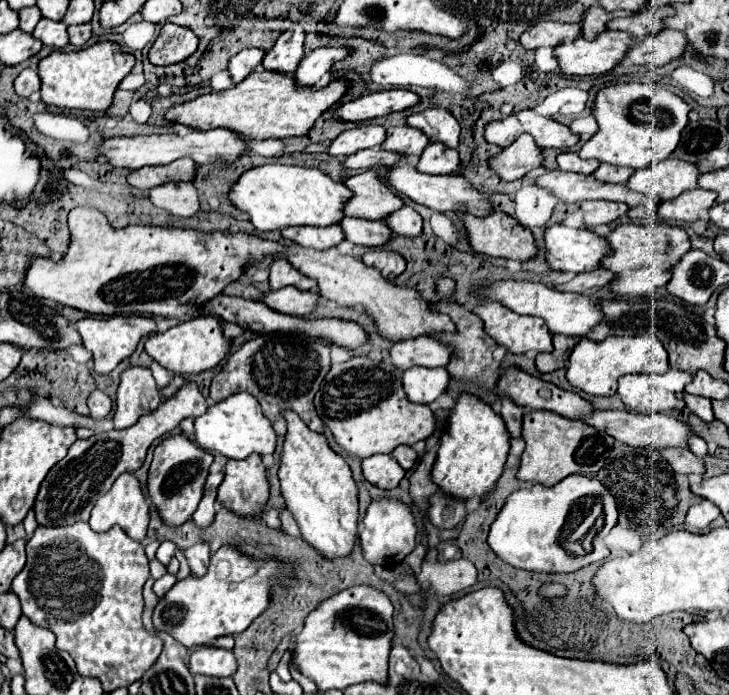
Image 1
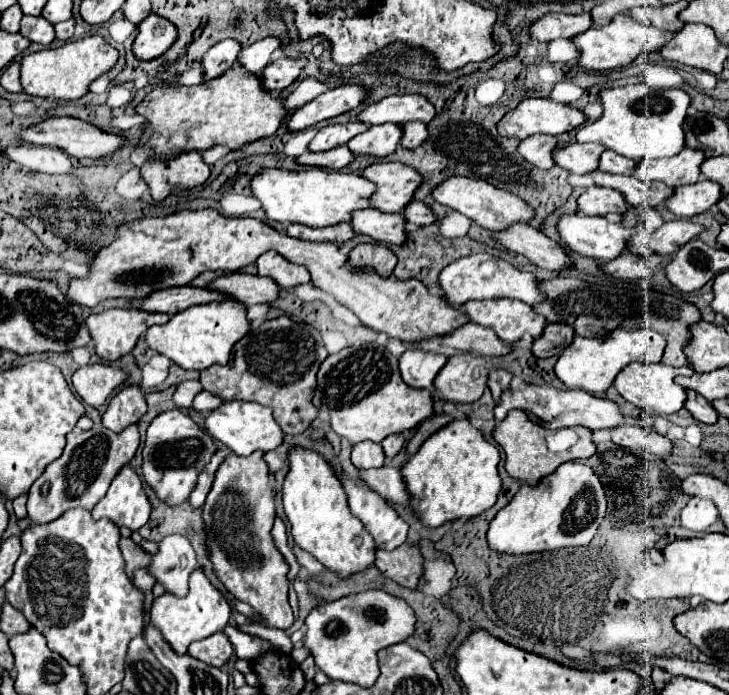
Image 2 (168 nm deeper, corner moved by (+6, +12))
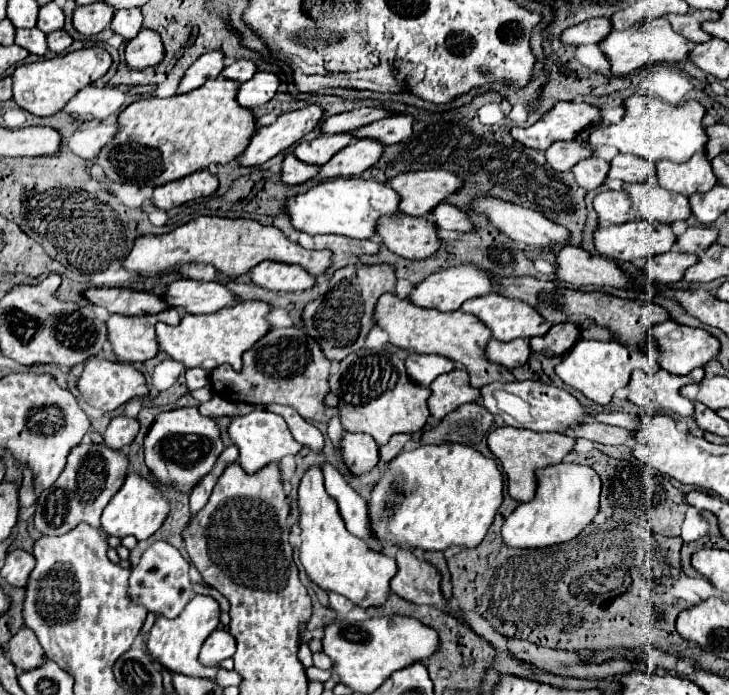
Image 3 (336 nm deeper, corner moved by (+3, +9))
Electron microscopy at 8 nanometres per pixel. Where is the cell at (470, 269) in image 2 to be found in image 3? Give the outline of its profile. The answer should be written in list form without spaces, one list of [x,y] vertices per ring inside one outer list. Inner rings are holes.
[[[458,265],[458,267],[450,267],[446,271],[432,273],[430,277],[426,277],[418,285],[414,285],[414,289],[410,291],[408,299],[414,305],[418,305],[418,307],[438,309],[438,311],[456,311],[456,309],[462,307],[464,301],[480,297],[480,295],[486,295],[486,293],[494,293],[492,275],[486,273],[484,269],[474,267],[474,265]]]

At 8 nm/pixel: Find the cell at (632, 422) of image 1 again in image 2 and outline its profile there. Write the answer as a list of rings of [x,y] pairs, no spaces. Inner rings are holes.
[[[531,384],[523,390],[517,390],[517,392],[503,392],[499,406],[495,406],[495,420],[501,422],[507,416],[507,412],[513,408],[525,408],[527,412],[533,412],[551,430],[555,430],[553,426],[559,426],[559,428],[587,426],[591,430],[601,430],[601,428],[625,426],[629,422],[629,418],[623,414],[619,404],[613,400],[599,398],[599,396],[593,396],[593,394],[583,392],[583,390],[557,390],[551,386],[535,386],[535,384]]]

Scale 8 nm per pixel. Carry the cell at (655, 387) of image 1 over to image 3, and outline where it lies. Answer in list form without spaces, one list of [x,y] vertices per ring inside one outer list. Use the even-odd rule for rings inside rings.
[[[636,369],[626,385],[628,399],[640,407],[644,413],[668,413],[668,415],[694,415],[694,405],[680,395],[680,389],[688,383],[700,383],[704,379],[704,369],[696,369],[684,377],[670,375],[668,371],[658,371],[654,375]]]

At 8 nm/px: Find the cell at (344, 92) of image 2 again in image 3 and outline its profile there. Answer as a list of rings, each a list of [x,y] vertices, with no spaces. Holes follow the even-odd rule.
[[[308,105],[300,111],[280,115],[272,125],[256,129],[244,153],[238,155],[238,165],[254,167],[262,165],[280,151],[296,145],[304,135],[308,135],[322,119],[322,109],[318,105]]]

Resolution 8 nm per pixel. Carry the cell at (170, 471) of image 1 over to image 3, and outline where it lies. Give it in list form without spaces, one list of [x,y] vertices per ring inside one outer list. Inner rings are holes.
[[[180,407],[160,413],[144,437],[144,461],[150,473],[164,485],[190,493],[192,487],[212,471],[224,445],[214,419],[200,415],[196,407]]]

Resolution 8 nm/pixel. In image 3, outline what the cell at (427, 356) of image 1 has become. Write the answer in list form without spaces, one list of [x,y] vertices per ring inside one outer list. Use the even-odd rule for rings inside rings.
[[[490,339],[488,343],[488,359],[508,369],[524,365],[530,355],[532,355],[530,343],[524,339],[516,339],[512,343],[500,343],[496,339]]]

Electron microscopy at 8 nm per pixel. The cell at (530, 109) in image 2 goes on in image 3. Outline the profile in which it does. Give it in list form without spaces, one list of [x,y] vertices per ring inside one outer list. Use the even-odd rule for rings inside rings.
[[[558,103],[542,121],[526,129],[512,129],[512,137],[526,147],[546,151],[554,141],[574,139],[580,131],[602,121],[600,109],[588,103]]]

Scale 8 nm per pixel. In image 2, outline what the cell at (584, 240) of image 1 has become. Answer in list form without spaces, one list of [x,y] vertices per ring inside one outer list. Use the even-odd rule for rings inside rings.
[[[581,212],[563,214],[557,222],[557,230],[561,244],[569,252],[601,262],[613,260],[613,256],[603,254],[621,254],[627,240],[635,234],[633,228],[623,228],[621,224],[607,222],[603,216],[585,216]]]

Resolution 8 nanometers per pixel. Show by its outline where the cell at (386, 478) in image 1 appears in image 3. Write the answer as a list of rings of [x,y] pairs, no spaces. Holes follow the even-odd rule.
[[[344,431],[340,449],[342,449],[342,459],[350,463],[350,471],[354,475],[368,473],[378,463],[378,445],[370,435]]]

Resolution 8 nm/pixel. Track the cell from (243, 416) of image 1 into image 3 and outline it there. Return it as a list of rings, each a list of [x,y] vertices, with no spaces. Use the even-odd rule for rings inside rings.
[[[256,409],[248,415],[234,417],[230,427],[228,427],[228,433],[240,449],[240,459],[238,461],[240,461],[240,465],[246,473],[256,473],[262,467],[266,467],[268,463],[280,461],[284,455],[296,455],[302,449],[302,445],[294,441],[294,437],[288,431],[288,425],[284,423],[284,419],[276,413],[266,411],[266,409]]]

